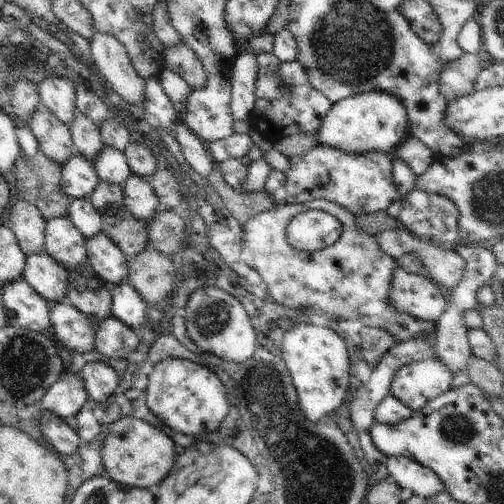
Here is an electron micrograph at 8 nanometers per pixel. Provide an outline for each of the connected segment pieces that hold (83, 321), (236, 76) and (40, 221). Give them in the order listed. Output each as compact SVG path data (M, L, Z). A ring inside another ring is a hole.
M63 301L55 303L49 312L54 334L62 342L62 346L72 352L88 352L95 348L96 328L76 306Z
M249 50L240 53L231 71L230 110L234 120L248 121L256 100L257 56Z
M20 199L16 204L10 205L10 227L18 240L18 246L24 250L26 256L45 252L45 226L47 221L42 218L40 210Z

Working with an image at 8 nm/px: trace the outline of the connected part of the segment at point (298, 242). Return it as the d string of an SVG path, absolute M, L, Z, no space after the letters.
M311 209L292 218L286 236L292 249L312 253L332 247L341 231L341 223L335 215Z

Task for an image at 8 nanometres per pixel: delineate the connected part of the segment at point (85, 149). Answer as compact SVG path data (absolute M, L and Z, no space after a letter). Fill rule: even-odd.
M78 112L70 124L70 130L77 152L93 163L105 146L101 128L90 118L86 118L84 114Z

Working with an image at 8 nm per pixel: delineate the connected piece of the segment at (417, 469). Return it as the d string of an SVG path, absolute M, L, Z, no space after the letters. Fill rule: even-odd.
M404 455L387 456L389 479L401 488L412 489L414 495L429 498L445 490L442 480L429 468Z

